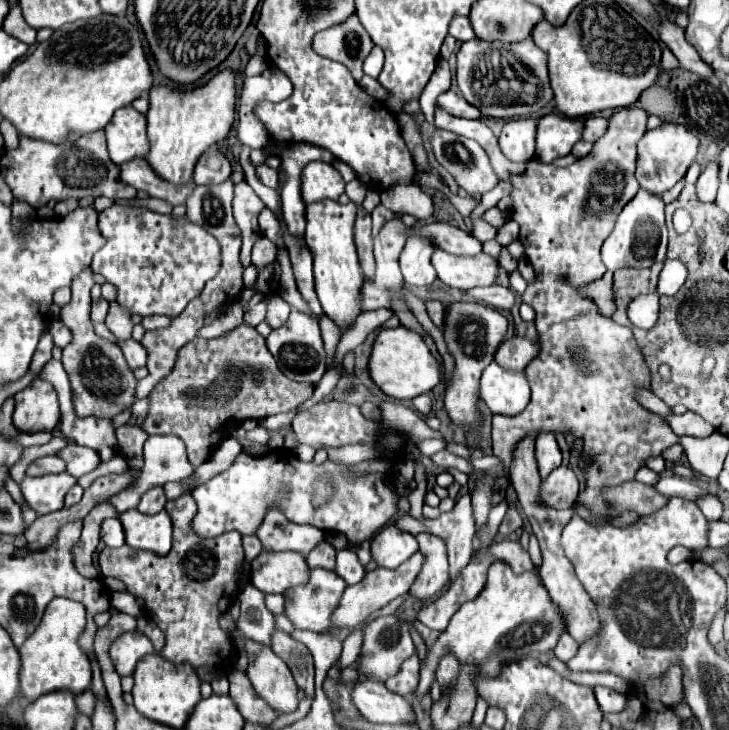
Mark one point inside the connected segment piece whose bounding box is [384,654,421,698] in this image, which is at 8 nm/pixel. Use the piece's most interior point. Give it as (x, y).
(408, 677)

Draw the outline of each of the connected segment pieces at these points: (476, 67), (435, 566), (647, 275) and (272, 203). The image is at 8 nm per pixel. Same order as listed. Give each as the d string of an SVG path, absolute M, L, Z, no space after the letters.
M484 40L464 42L458 52L458 88L466 102L488 118L532 116L554 100L548 80L548 56L532 40L520 44L486 44Z
M418 534L416 536L420 550L428 552L428 564L420 570L420 576L410 588L410 596L418 602L434 602L444 586L448 586L448 558L444 552L444 540L432 534Z
M658 262L652 268L646 268L644 272L632 272L632 268L622 268L620 272L614 274L614 284L612 284L614 302L616 302L616 312L612 314L614 322L622 326L632 326L626 316L626 308L636 296L656 292L656 282L662 266L664 262Z
M242 148L240 152L240 164L244 168L244 176L246 176L246 182L256 190L256 194L260 196L260 200L266 204L266 208L270 208L276 216L282 216L282 206L280 206L280 194L268 186L264 186L258 178L256 178L256 172L254 172L254 166L248 162L248 156L250 152L246 148Z

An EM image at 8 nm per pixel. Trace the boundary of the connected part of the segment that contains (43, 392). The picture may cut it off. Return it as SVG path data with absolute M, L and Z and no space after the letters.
M36 378L30 386L16 392L14 400L16 406L12 418L20 432L54 430L54 426L60 422L56 390L42 378Z

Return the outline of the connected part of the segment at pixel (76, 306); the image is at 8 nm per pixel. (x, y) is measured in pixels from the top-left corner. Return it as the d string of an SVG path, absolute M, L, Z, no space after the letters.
M84 268L72 280L72 302L60 310L60 320L72 332L72 342L62 352L62 364L72 384L74 408L78 416L112 416L114 418L116 414L120 414L132 404L136 378L128 370L120 346L104 338L98 338L94 334L92 322L90 322L90 290L94 284L96 280L90 268Z

